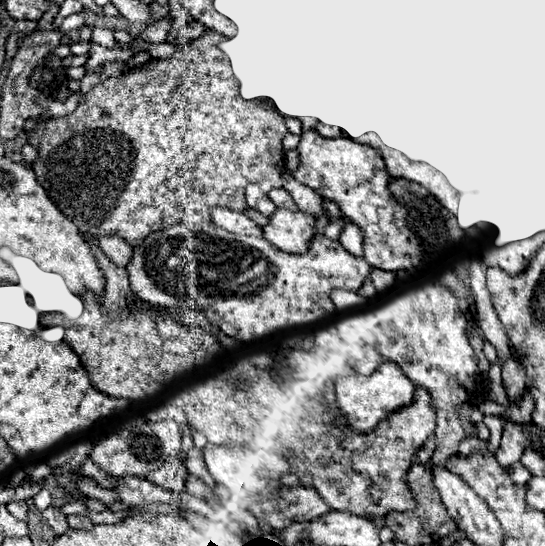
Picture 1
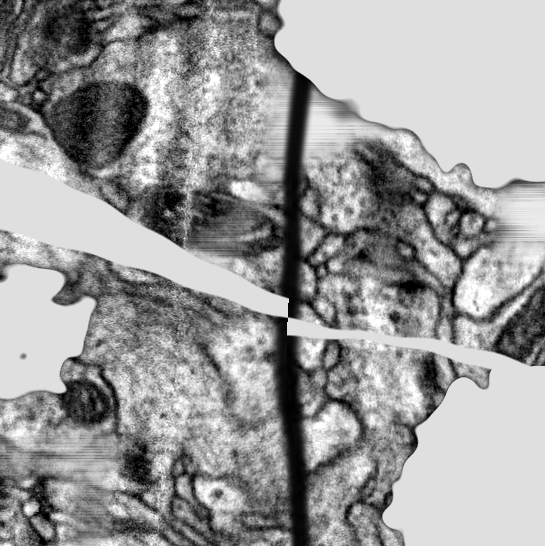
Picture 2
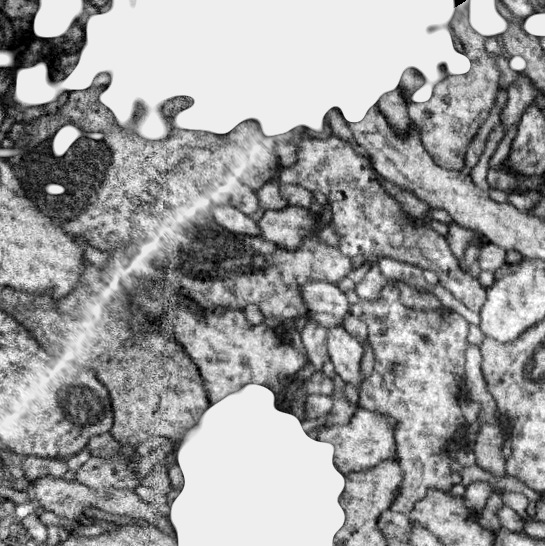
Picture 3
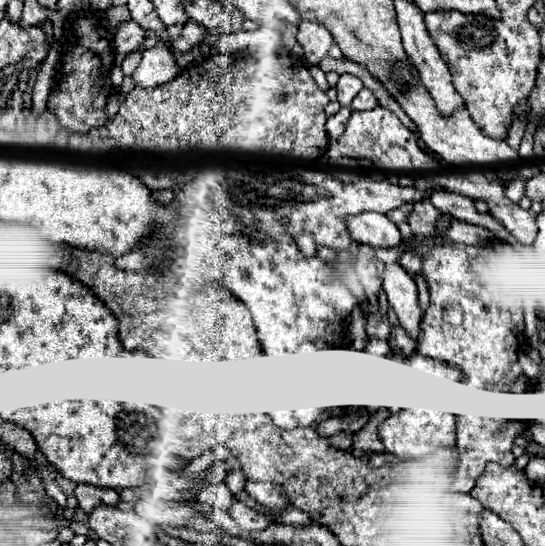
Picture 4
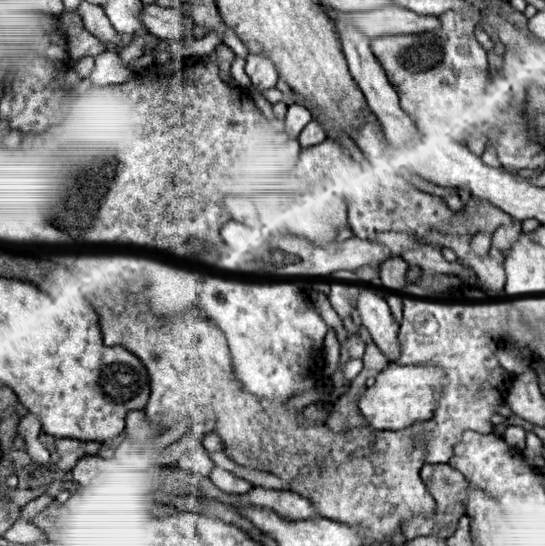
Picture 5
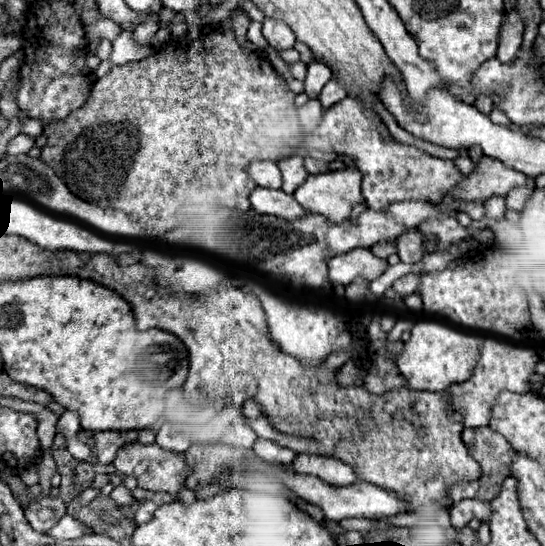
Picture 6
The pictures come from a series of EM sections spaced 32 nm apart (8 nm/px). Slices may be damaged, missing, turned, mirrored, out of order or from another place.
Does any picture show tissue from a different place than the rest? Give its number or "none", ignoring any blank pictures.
none

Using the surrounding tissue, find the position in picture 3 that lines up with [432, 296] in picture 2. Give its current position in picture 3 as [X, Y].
[460, 320]

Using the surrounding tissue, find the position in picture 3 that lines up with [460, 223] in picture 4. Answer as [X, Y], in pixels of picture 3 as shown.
[408, 291]

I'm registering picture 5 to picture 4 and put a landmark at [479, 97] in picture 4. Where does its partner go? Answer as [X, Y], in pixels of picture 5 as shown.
[429, 119]

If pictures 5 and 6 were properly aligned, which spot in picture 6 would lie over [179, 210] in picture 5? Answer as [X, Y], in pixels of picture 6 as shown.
[207, 177]

